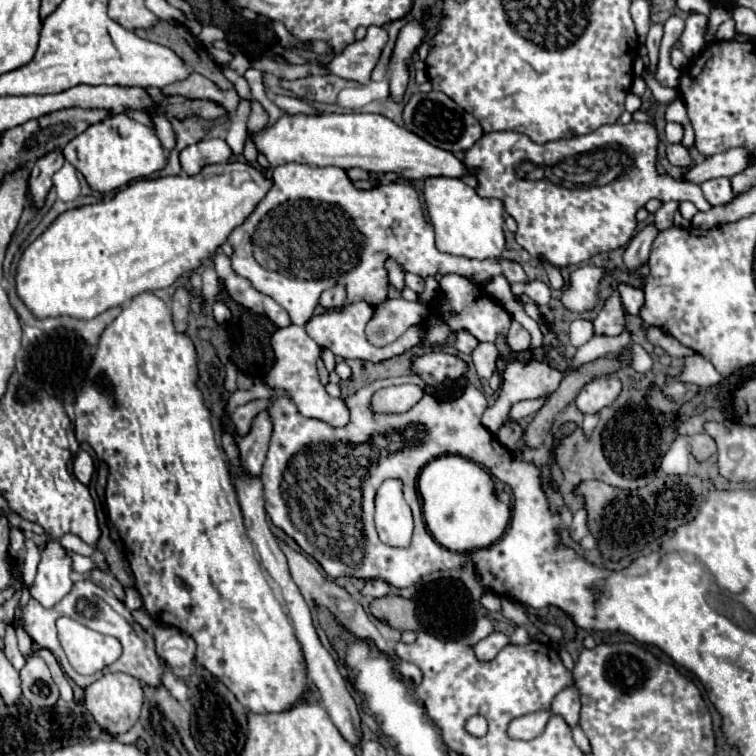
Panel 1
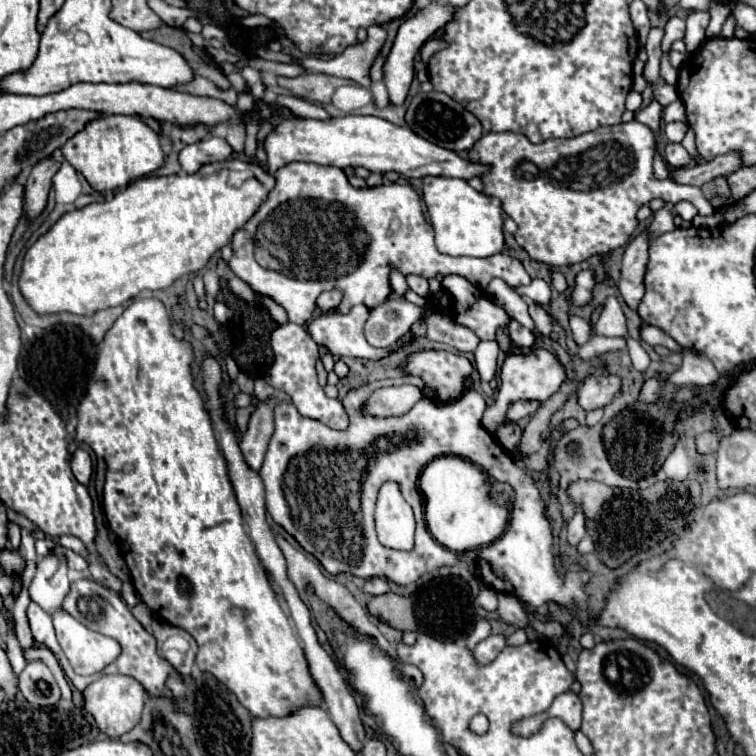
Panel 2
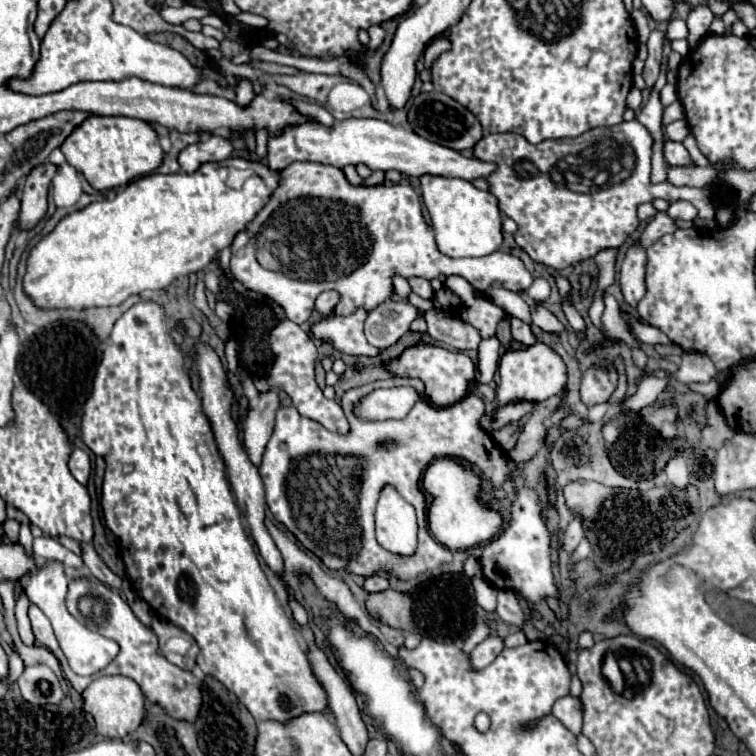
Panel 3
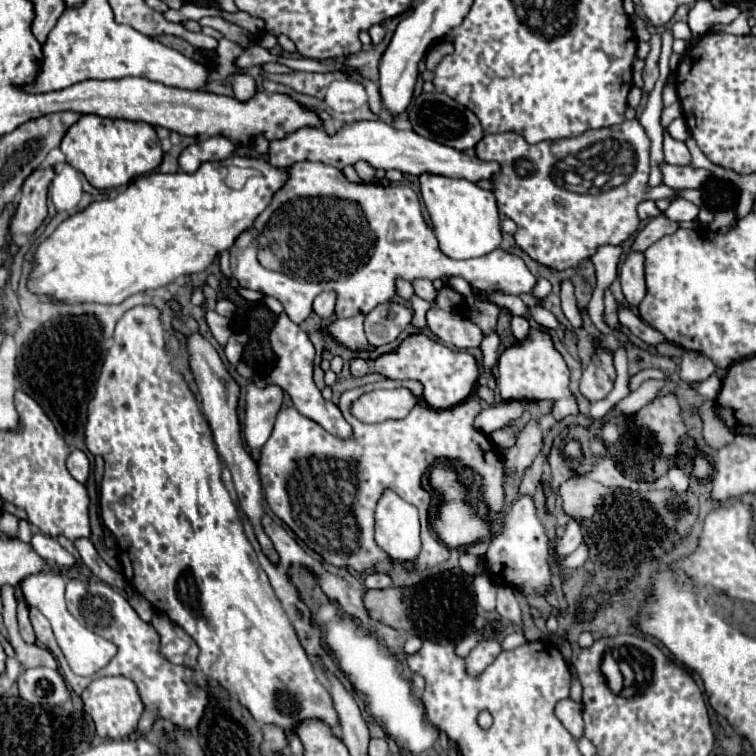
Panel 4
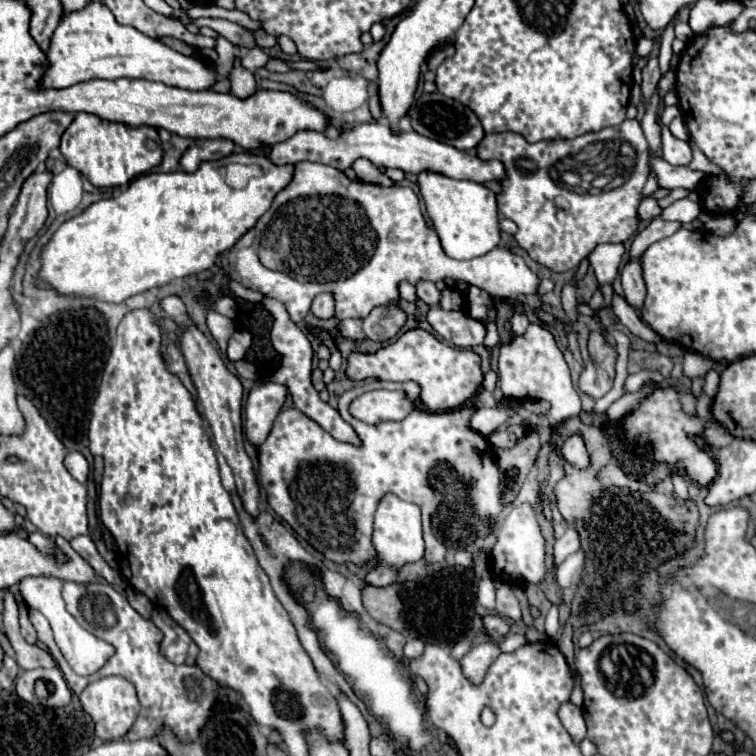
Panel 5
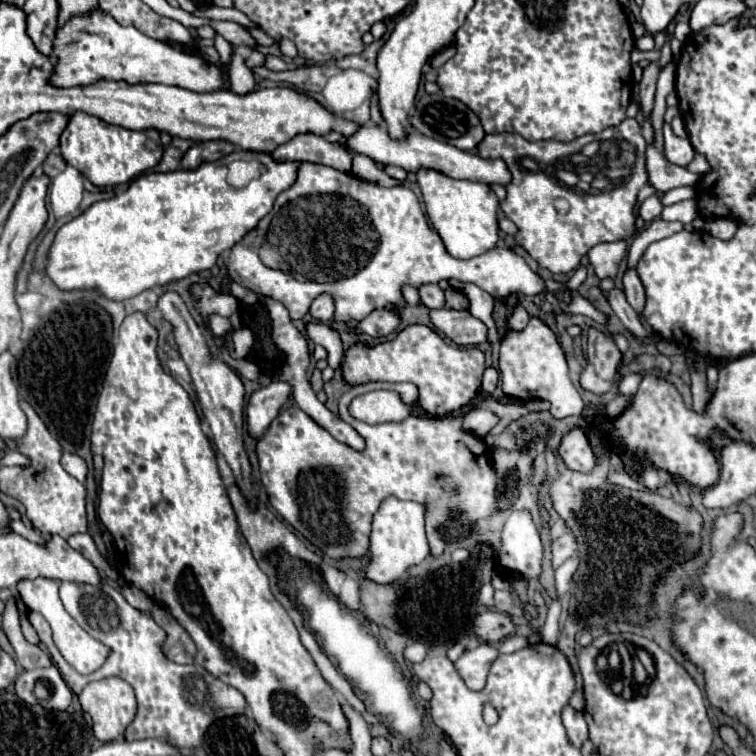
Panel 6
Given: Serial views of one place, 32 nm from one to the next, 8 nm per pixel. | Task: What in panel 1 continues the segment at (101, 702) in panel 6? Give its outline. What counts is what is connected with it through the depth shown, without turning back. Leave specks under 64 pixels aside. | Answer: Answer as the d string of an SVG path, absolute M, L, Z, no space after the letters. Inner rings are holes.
M104 674L100 680L96 680L94 684L90 684L84 690L84 706L86 710L94 716L94 720L100 724L100 728L104 732L108 732L110 736L116 734L124 734L128 732L136 720L140 718L140 708L144 702L144 690L140 686L140 682L128 674Z

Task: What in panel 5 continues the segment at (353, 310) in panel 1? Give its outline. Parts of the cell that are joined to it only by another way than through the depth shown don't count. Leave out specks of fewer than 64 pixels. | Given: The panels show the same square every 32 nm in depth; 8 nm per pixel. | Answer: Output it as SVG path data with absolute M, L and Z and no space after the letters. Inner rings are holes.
M342 320L340 322L340 334L342 336L348 336L348 338L354 338L354 340L364 338L362 322L360 320Z

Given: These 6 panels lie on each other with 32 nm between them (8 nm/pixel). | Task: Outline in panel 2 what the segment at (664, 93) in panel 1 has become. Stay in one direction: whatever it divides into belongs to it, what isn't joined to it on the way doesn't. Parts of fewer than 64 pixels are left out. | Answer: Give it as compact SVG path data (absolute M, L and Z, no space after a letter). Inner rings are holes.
M652 84L652 90L654 90L656 100L658 100L662 106L668 106L668 104L672 104L672 102L678 98L676 86L670 86L670 84L664 84L664 86Z

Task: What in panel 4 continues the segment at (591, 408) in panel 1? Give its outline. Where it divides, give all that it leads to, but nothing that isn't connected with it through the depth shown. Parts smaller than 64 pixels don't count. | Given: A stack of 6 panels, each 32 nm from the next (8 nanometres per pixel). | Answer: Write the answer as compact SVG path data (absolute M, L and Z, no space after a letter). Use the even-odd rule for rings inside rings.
M594 346L594 356L590 364L584 368L580 378L580 392L590 402L596 402L612 390L614 378L616 378L616 370L612 362L612 352Z

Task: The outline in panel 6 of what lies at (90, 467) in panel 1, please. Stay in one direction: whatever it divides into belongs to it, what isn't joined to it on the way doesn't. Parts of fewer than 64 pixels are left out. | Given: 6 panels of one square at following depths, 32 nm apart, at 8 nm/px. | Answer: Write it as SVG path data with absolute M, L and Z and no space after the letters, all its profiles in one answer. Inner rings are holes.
M62 454L60 464L64 464L64 470L68 474L72 474L74 478L78 478L80 482L86 480L86 472L88 470L86 470L86 462L80 456L76 456L76 454Z

